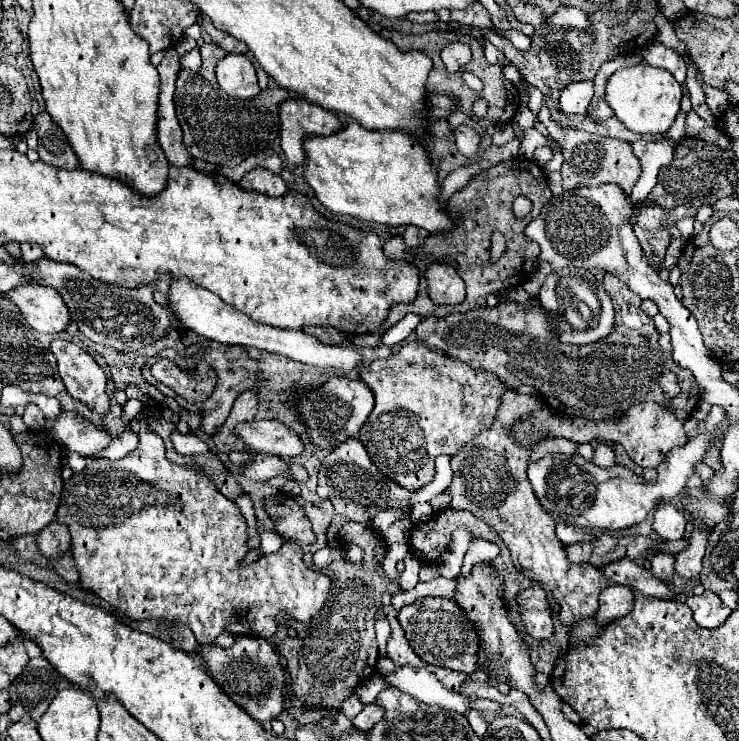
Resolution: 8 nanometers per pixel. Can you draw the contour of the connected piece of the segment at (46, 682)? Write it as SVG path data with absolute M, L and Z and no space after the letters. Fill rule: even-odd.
M45 657L29 659L23 673L9 687L11 721L19 721L25 715L37 721L59 693L59 687L61 677L51 669L51 663Z

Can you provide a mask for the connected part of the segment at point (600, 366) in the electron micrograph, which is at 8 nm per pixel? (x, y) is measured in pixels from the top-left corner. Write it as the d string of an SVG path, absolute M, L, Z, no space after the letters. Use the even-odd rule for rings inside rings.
M607 273L603 279L607 295L613 299L615 323L613 333L607 335L601 345L573 347L557 341L555 325L539 303L499 303L489 309L471 309L467 313L451 313L443 319L427 317L417 327L417 339L435 351L441 351L453 359L467 363L471 369L491 371L507 385L517 389L519 385L531 385L539 391L545 403L563 413L563 417L585 417L591 421L611 419L617 411L625 411L635 403L653 401L667 405L677 419L685 421L699 403L699 387L693 373L679 369L669 353L659 347L659 331L653 319L641 309L641 297L627 289L627 283L617 275ZM663 369L673 371L679 377L681 393L673 401L667 401L659 389L659 373Z

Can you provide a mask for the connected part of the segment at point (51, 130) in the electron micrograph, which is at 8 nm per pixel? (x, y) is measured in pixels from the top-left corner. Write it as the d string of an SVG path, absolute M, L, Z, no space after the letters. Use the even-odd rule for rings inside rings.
M39 113L35 117L33 129L39 136L39 146L37 153L41 161L61 169L75 169L79 165L77 155L73 153L69 141L61 128L51 119L49 113Z

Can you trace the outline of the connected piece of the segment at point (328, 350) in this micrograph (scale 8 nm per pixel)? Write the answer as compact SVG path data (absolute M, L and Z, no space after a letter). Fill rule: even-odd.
M179 279L171 283L169 289L169 309L183 321L185 329L191 329L199 333L201 337L209 341L217 341L223 345L241 345L241 347L253 347L259 351L269 351L269 353L279 353L283 357L289 357L293 361L317 367L317 369L339 369L343 373L353 371L363 359L355 349L349 349L345 345L325 345L313 335L307 335L305 331L283 331L275 327L267 327L261 323L251 321L247 315L239 313L231 305L223 303L219 297L215 297L211 291L187 281Z

